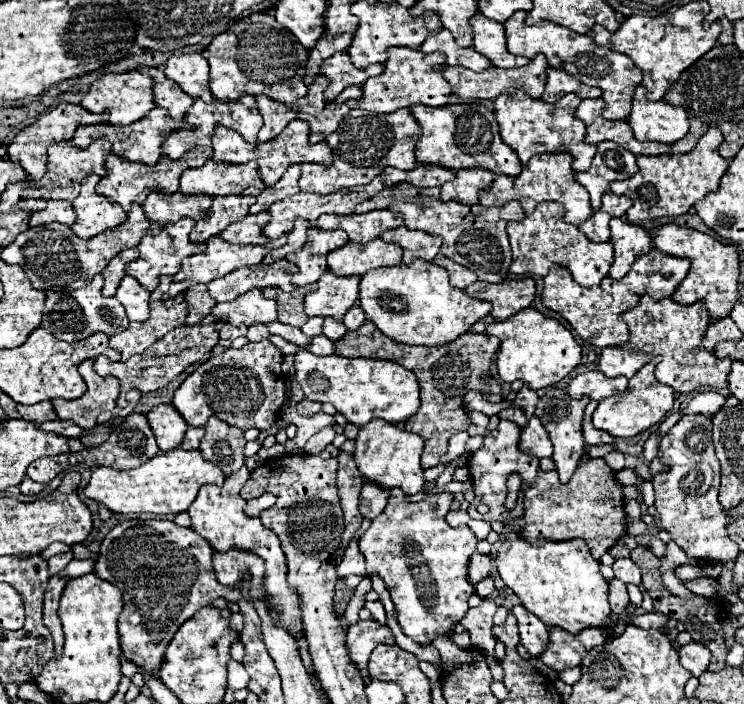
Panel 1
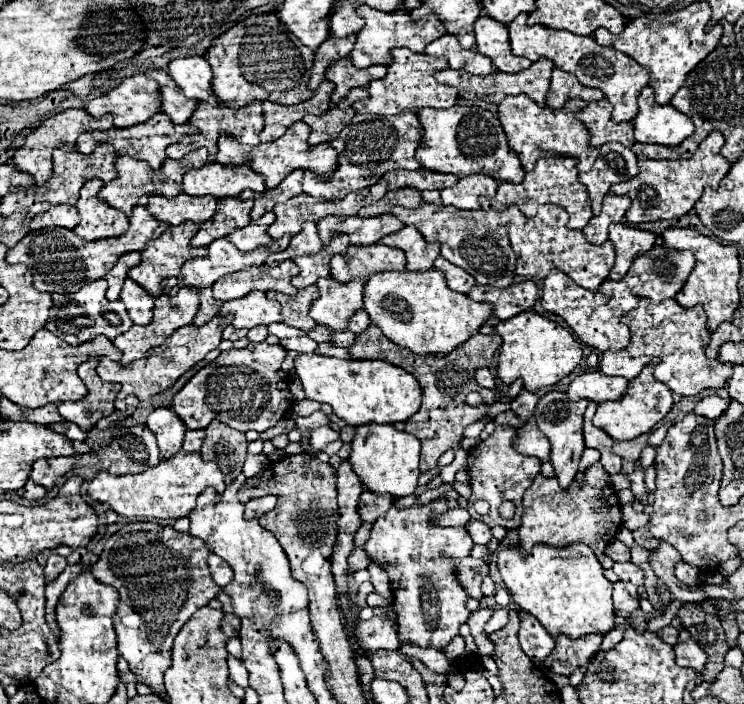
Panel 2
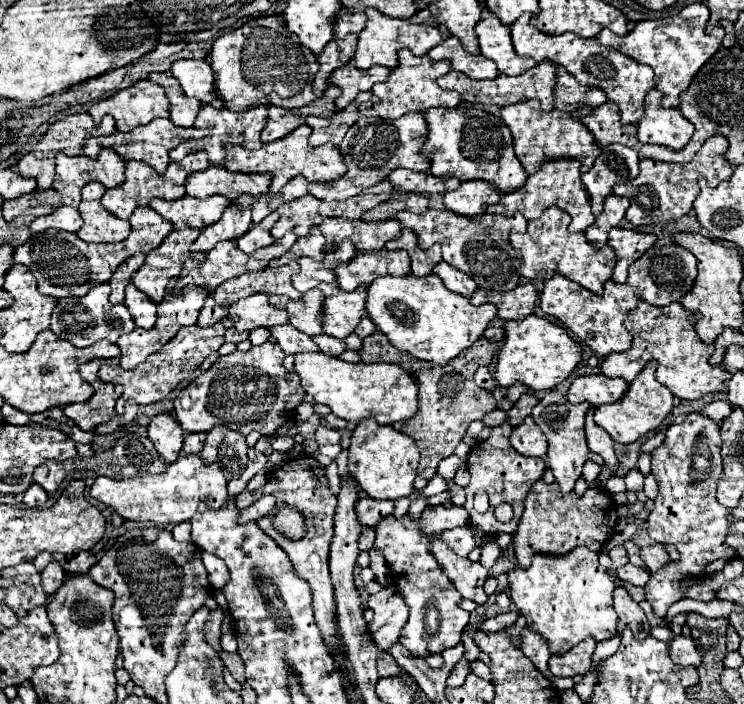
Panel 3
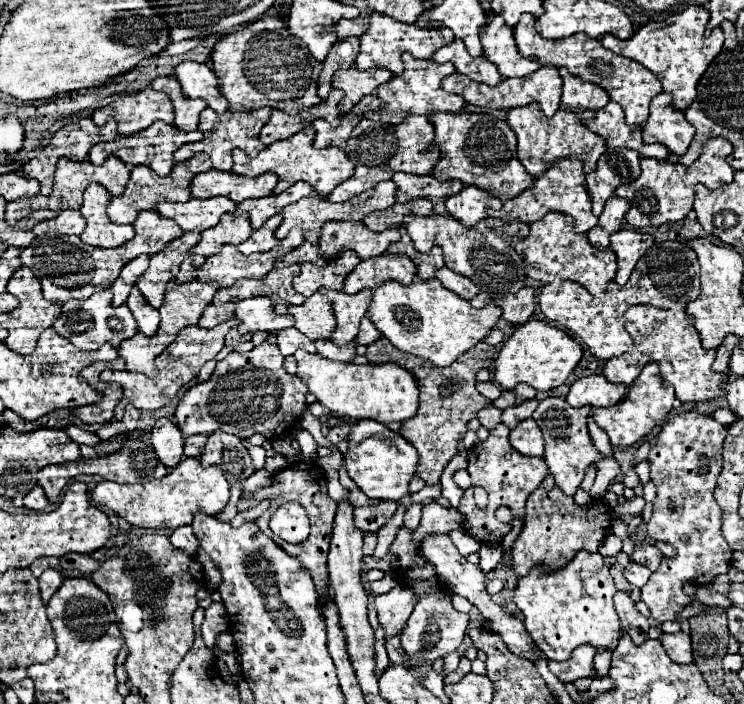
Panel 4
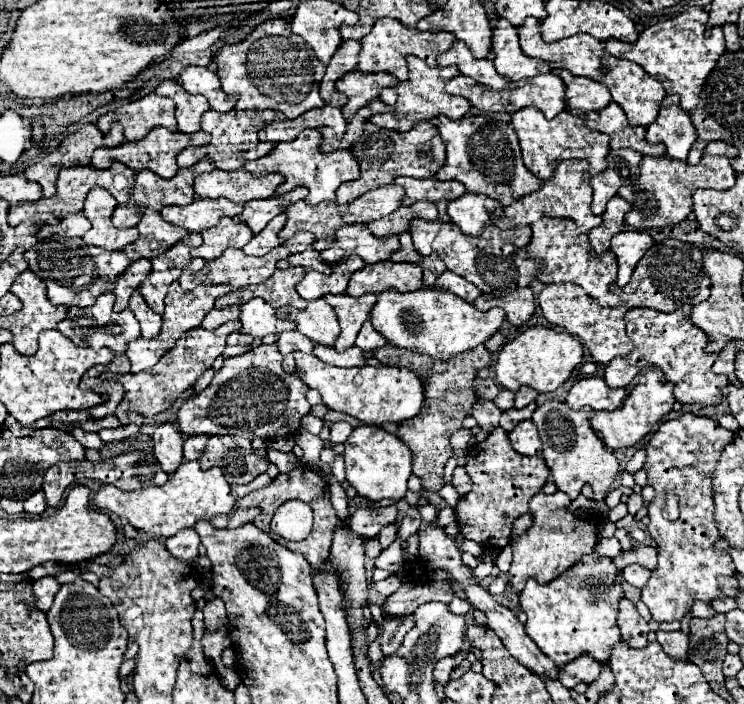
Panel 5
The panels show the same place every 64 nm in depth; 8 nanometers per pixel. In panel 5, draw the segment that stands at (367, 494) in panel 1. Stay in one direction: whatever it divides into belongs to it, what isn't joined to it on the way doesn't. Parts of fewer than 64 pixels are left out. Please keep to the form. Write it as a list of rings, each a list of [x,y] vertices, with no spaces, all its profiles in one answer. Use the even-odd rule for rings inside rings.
[[[384,506],[384,508],[356,508],[356,512],[350,516],[350,528],[362,536],[362,538],[376,538],[378,532],[396,520],[396,506]]]

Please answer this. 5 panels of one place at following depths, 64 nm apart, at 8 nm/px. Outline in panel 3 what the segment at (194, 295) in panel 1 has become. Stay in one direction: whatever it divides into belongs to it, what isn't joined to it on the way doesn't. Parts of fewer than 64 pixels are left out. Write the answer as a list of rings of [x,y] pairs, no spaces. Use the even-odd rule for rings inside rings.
[[[208,294],[208,298],[206,298],[206,302],[204,302],[204,308],[200,310],[200,316],[198,316],[198,326],[212,326],[212,324],[216,324],[218,320],[222,320],[226,316],[226,308],[222,308],[222,306],[218,306],[216,302],[214,302],[214,298],[212,298],[212,294]]]

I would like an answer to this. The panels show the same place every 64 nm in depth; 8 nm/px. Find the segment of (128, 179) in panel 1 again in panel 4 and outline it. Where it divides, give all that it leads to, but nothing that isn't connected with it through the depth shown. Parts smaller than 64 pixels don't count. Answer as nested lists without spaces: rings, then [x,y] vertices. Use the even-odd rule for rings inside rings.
[[[204,152],[192,156],[186,162],[178,162],[172,168],[172,172],[164,178],[160,178],[156,172],[152,172],[152,168],[138,164],[130,172],[130,180],[126,184],[126,190],[120,196],[110,198],[110,202],[106,206],[106,212],[108,212],[110,220],[116,222],[116,224],[132,224],[136,220],[138,212],[152,210],[154,204],[158,204],[158,202],[186,202],[190,198],[190,190],[188,190],[190,180],[200,172],[208,172],[210,168],[212,168],[212,162],[210,162],[208,154],[204,154]]]

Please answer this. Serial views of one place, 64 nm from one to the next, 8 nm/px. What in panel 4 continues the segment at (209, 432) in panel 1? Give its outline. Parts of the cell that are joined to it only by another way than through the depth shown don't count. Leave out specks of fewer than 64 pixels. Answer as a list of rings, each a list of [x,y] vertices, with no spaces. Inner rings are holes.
[[[212,432],[208,436],[208,442],[204,446],[204,452],[200,454],[202,466],[220,466],[224,472],[242,472],[246,470],[246,476],[254,472],[250,454],[242,440],[234,434],[226,432]]]

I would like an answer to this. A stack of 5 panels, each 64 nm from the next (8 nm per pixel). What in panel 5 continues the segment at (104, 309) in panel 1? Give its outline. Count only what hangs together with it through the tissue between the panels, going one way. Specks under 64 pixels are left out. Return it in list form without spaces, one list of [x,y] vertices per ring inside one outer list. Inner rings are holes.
[[[112,292],[98,296],[96,302],[88,308],[70,306],[66,318],[56,326],[56,330],[60,330],[64,336],[68,336],[76,346],[84,346],[84,348],[92,348],[92,350],[100,350],[102,346],[108,346],[112,352],[124,352],[126,344],[140,336],[140,326],[128,308],[122,312],[114,312],[112,306],[114,306]]]

